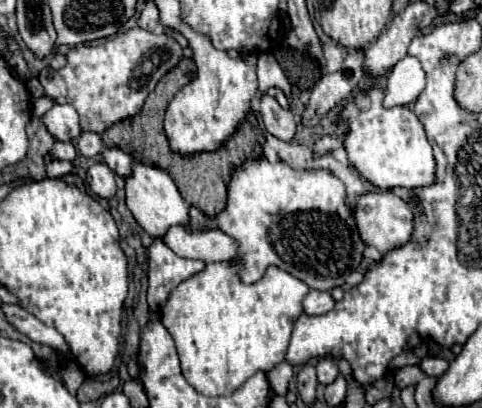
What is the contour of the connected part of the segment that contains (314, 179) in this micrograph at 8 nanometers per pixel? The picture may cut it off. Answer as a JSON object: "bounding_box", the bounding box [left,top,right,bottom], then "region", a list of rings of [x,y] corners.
{"bounding_box":[185,159,365,291],"region":[[[255,159],[245,161],[241,169],[237,169],[229,181],[229,195],[227,195],[227,207],[215,217],[205,217],[199,209],[189,209],[191,221],[185,225],[189,231],[193,229],[221,229],[233,239],[239,241],[239,255],[237,259],[243,261],[241,279],[245,283],[255,283],[263,277],[265,269],[269,265],[277,265],[283,271],[295,275],[303,283],[307,283],[311,289],[329,291],[337,285],[345,285],[345,279],[351,271],[355,271],[363,259],[365,243],[359,235],[355,215],[351,205],[347,203],[345,195],[345,183],[335,177],[327,169],[293,169],[285,163],[269,163],[267,159]]]}

